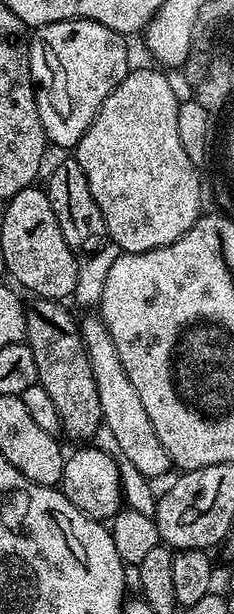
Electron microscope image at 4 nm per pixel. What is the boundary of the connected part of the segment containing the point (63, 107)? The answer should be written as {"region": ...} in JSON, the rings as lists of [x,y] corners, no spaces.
{"region":[[[61,20],[33,29],[30,36],[30,69],[36,106],[40,110],[44,134],[53,147],[55,144],[58,148],[77,149],[80,138],[96,118],[100,106],[104,106],[104,98],[108,98],[108,94],[112,94],[112,90],[116,90],[116,86],[120,86],[120,82],[124,82],[126,75],[132,71],[126,44],[119,32],[108,30],[108,26],[100,26],[100,22],[95,20]]]}

